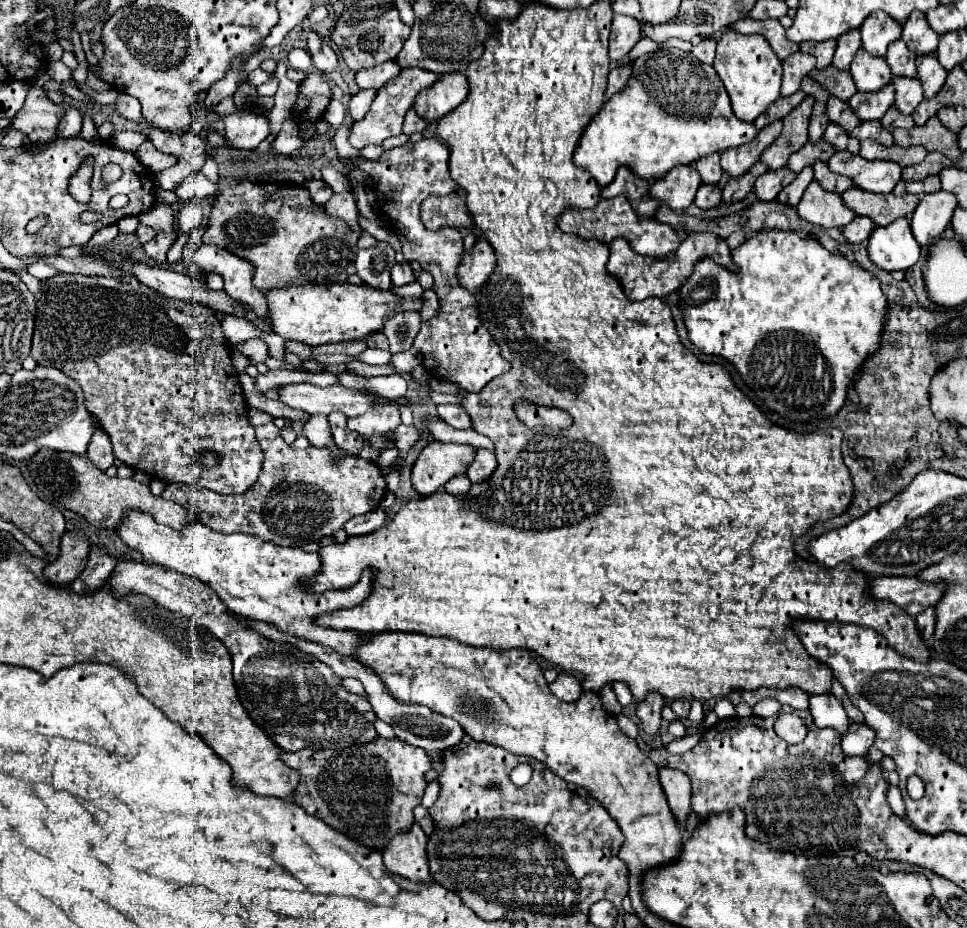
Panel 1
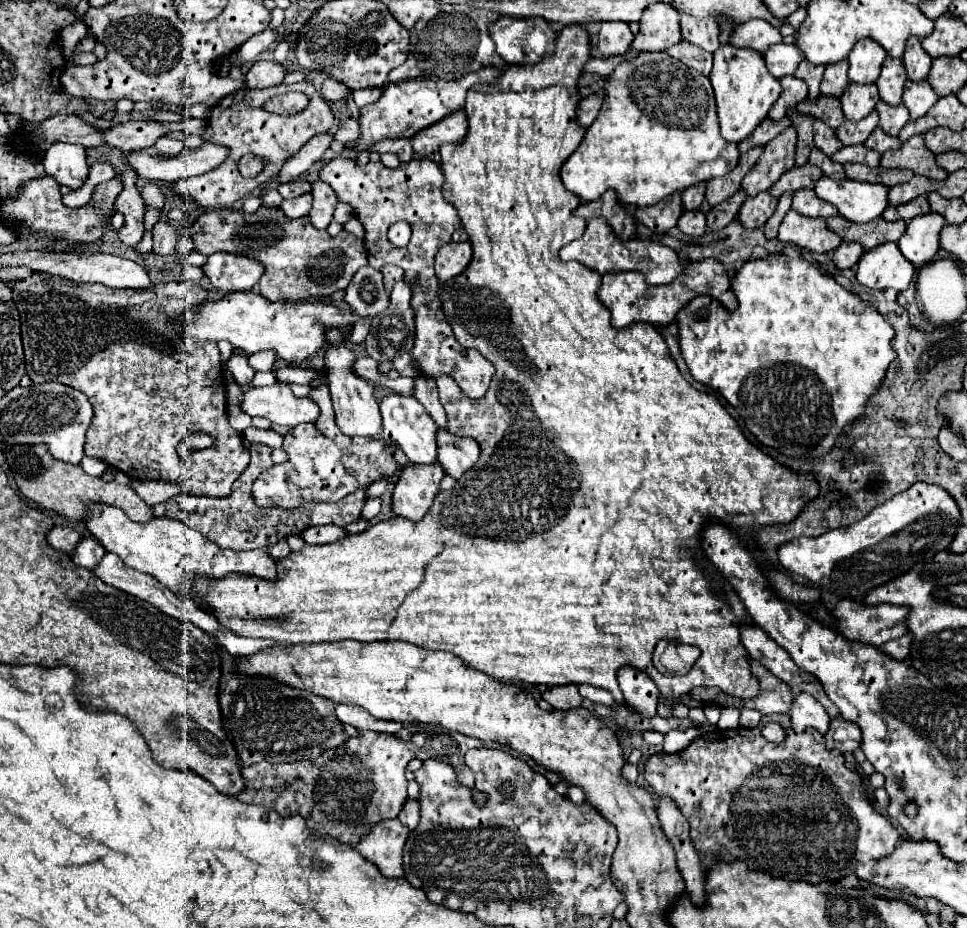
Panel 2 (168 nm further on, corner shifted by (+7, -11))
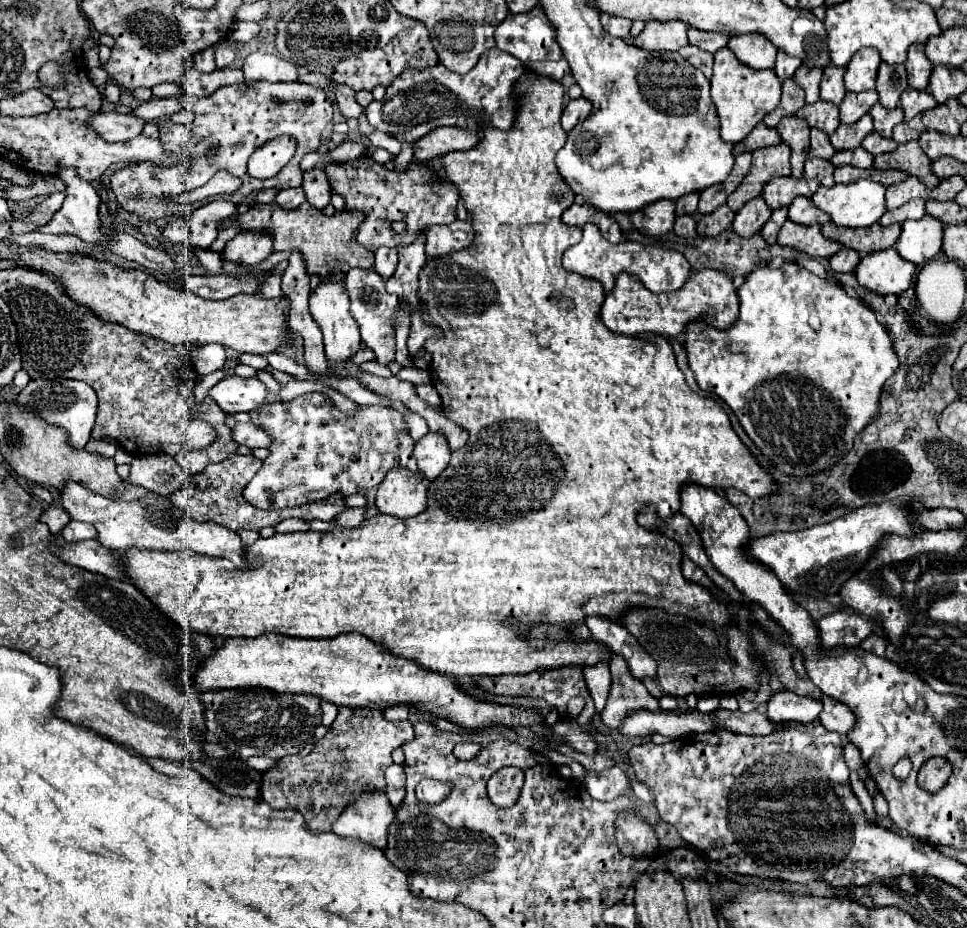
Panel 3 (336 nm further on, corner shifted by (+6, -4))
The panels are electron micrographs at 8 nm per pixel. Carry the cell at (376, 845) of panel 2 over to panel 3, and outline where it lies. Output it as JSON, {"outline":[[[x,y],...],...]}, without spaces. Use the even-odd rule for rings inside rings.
{"outline":[[[364,793],[340,813],[340,819],[332,823],[332,831],[384,849],[392,817],[394,811],[386,793]]]}

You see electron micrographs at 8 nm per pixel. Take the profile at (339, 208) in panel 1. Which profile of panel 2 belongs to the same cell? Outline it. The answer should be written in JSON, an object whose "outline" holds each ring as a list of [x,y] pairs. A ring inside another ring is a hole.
{"outline":[[[317,180],[313,182],[313,208],[309,212],[309,218],[311,218],[311,224],[319,230],[327,230],[327,226],[331,224],[333,220],[333,212],[335,212],[335,204],[337,204],[337,196],[335,192],[331,190],[329,184]]]}

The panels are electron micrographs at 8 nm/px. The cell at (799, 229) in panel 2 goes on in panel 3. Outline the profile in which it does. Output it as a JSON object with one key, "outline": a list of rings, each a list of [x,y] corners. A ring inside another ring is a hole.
{"outline":[[[786,221],[778,233],[778,245],[792,247],[800,253],[808,253],[810,257],[832,257],[842,249],[840,243],[826,239],[820,233],[820,227],[804,227],[792,221]]]}

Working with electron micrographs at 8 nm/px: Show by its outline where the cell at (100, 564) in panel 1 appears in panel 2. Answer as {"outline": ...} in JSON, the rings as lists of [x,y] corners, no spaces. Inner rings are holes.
{"outline":[[[83,538],[79,548],[75,548],[71,560],[75,562],[75,566],[79,568],[87,568],[87,570],[95,570],[99,566],[99,560],[105,556],[105,548],[93,540],[93,538]]]}

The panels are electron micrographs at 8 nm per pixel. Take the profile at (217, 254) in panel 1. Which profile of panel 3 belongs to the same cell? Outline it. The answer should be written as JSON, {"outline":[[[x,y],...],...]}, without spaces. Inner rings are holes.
{"outline":[[[240,231],[222,253],[222,259],[244,263],[244,265],[256,265],[262,263],[272,253],[272,237],[264,237],[264,233],[244,233]]]}

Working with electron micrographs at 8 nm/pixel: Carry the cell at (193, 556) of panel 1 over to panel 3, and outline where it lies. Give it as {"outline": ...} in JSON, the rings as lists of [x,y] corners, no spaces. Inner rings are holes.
{"outline":[[[66,481],[64,489],[60,491],[60,499],[62,499],[62,507],[66,509],[66,513],[72,519],[86,521],[96,527],[98,541],[106,549],[116,549],[116,551],[126,551],[130,547],[156,549],[156,551],[192,549],[200,555],[224,557],[224,559],[232,561],[234,565],[248,565],[242,557],[244,547],[242,547],[238,533],[234,533],[218,523],[212,523],[212,521],[198,523],[194,519],[188,519],[182,515],[180,509],[176,509],[172,505],[172,501],[168,497],[156,495],[154,491],[132,485],[128,481],[124,481],[124,491],[118,493],[116,497],[104,497],[76,481]],[[126,495],[142,495],[142,497],[134,499],[134,501],[126,501]]]}

